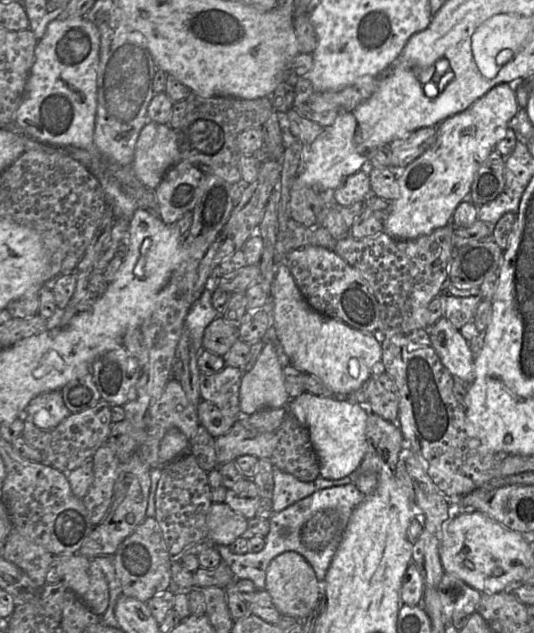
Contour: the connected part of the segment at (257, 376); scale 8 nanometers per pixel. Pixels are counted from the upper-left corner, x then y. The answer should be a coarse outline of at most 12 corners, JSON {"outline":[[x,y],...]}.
{"outline":[[273,343],[243,373],[240,413],[287,408],[290,397]]}

